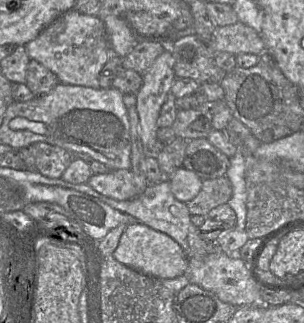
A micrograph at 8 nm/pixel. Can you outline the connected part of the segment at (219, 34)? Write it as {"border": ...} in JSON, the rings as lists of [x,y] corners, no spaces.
{"border":[[[237,21],[217,27],[211,36],[214,52],[261,55],[266,51],[261,34],[250,26]]]}

